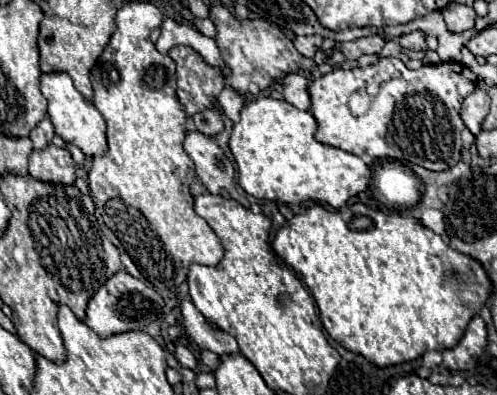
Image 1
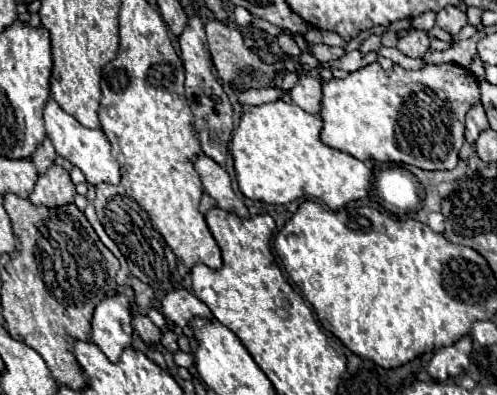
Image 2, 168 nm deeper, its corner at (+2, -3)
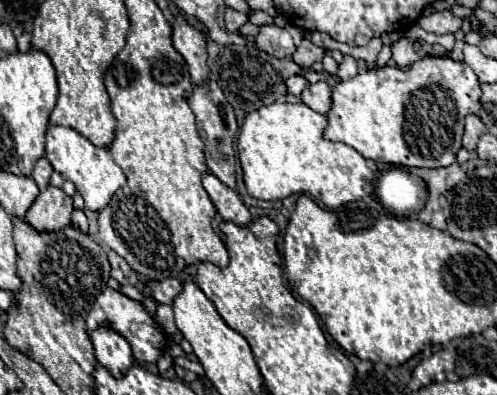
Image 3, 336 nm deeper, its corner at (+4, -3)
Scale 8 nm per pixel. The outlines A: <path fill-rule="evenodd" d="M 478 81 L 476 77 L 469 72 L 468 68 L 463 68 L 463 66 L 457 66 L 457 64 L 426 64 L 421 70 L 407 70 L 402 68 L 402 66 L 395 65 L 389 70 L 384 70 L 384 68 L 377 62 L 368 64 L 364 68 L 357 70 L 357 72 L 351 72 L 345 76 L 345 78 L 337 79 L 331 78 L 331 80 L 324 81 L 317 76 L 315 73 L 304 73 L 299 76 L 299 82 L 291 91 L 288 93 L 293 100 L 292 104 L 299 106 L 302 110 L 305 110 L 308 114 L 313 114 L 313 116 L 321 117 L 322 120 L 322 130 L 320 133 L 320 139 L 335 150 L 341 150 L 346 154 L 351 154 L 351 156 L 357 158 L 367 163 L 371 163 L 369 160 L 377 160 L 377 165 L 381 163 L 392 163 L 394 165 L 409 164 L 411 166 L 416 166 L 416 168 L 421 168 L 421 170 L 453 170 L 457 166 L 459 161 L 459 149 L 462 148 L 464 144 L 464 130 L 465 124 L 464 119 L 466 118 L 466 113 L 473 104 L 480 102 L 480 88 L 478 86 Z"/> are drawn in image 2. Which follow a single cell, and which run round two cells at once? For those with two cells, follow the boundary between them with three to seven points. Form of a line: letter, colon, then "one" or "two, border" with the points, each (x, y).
A: two, border (322, 82), (320, 99), (318, 115)

